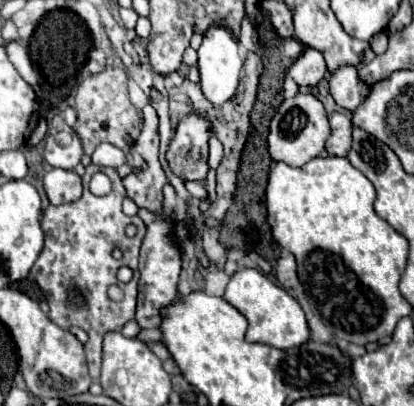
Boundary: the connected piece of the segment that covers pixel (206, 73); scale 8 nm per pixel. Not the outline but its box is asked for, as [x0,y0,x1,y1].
[198,27,244,105]

